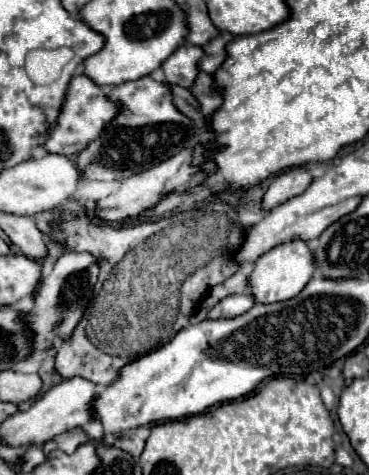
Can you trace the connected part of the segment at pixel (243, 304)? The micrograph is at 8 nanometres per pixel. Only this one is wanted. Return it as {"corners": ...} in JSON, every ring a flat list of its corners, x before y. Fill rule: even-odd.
{"corners":[[230,295,208,311,208,319,234,319,252,309,252,305,254,299,250,299,250,295]]}

